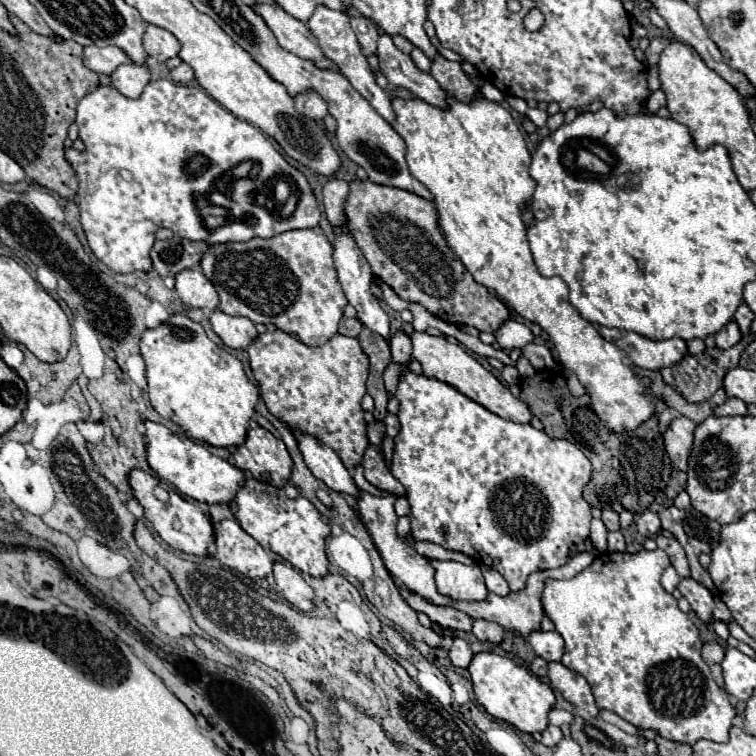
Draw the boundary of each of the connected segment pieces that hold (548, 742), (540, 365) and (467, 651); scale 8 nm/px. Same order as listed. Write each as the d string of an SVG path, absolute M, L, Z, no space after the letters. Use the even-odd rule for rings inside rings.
M548 725L548 729L542 735L538 735L538 741L544 743L546 747L556 747L562 739L564 739L562 731L558 727L554 727L554 725Z
M528 343L522 347L522 355L540 371L540 369L554 369L556 367L556 361L550 353L548 347L542 347L542 345L536 345L536 343Z
M454 639L452 647L450 647L450 651L448 651L448 657L450 657L450 661L454 663L454 667L466 669L466 667L470 665L474 653L472 653L472 649L468 647L466 641L462 641L462 639Z

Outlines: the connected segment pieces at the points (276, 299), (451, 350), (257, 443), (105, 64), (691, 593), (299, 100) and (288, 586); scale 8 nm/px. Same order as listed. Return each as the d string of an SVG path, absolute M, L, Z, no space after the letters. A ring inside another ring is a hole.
M320 227L296 229L280 233L272 239L254 237L244 243L212 245L200 261L202 273L220 295L220 311L226 315L248 317L252 323L276 325L284 333L296 335L304 345L324 345L338 333L338 323L346 307L346 295L338 283L338 273L332 259L332 245Z
M412 331L410 333L410 341L412 341L412 349L414 349L414 359L420 361L422 371L424 371L426 377L438 379L442 383L452 385L462 395L466 395L468 399L480 403L482 407L486 407L488 411L496 413L498 417L504 417L504 419L510 419L510 421L518 421L518 423L528 423L530 421L532 413L530 413L528 405L522 403L520 399L516 399L508 391L508 387L502 385L490 371L486 371L472 355L468 355L462 345L454 345L454 343L446 341L444 337L428 335L426 331L422 331L422 333Z
M258 425L248 429L246 441L236 447L232 457L238 469L250 473L262 483L284 487L290 479L292 459L284 443Z
M90 45L90 47L84 47L84 65L96 73L106 73L110 75L118 65L122 63L128 63L128 55L116 47L116 45L110 45L110 47L96 47L96 45Z
M686 577L678 583L678 591L688 599L692 611L702 619L702 621L710 621L712 619L712 607L714 607L714 599L710 595L710 591L700 585L698 581L694 581L692 577Z
M314 91L306 93L306 95L296 95L296 111L300 115L304 115L306 119L312 119L316 123L320 123L326 115L328 115L328 107L326 103L320 99L320 95L316 95Z
M274 563L274 579L276 579L276 587L278 591L300 611L310 611L312 599L314 599L314 591L312 587L302 579L302 575L286 565L286 563Z

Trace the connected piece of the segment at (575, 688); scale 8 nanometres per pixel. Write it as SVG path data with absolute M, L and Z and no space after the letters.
M550 663L548 669L550 669L550 673L548 673L550 685L554 689L558 689L566 701L580 707L584 715L588 715L590 719L596 719L598 707L594 703L594 697L592 697L592 691L590 691L586 679L582 675L576 675L574 671L568 671L562 663Z

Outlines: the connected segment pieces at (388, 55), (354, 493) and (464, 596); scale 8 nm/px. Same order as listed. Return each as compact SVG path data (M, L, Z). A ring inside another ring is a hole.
M382 35L378 39L376 55L380 71L390 81L392 87L408 89L414 97L420 97L430 105L444 107L444 97L446 97L444 89L436 83L436 79L430 73L420 71L410 59L410 55L398 51L392 43L392 37Z
M298 435L298 445L308 469L314 473L316 479L324 481L330 489L338 493L350 495L354 499L360 497L350 471L344 467L344 463L340 463L340 457L330 447L324 447L318 439L312 439L310 435Z
M428 559L434 567L438 593L450 597L452 601L484 601L488 589L478 565L462 565L456 561L438 561Z

